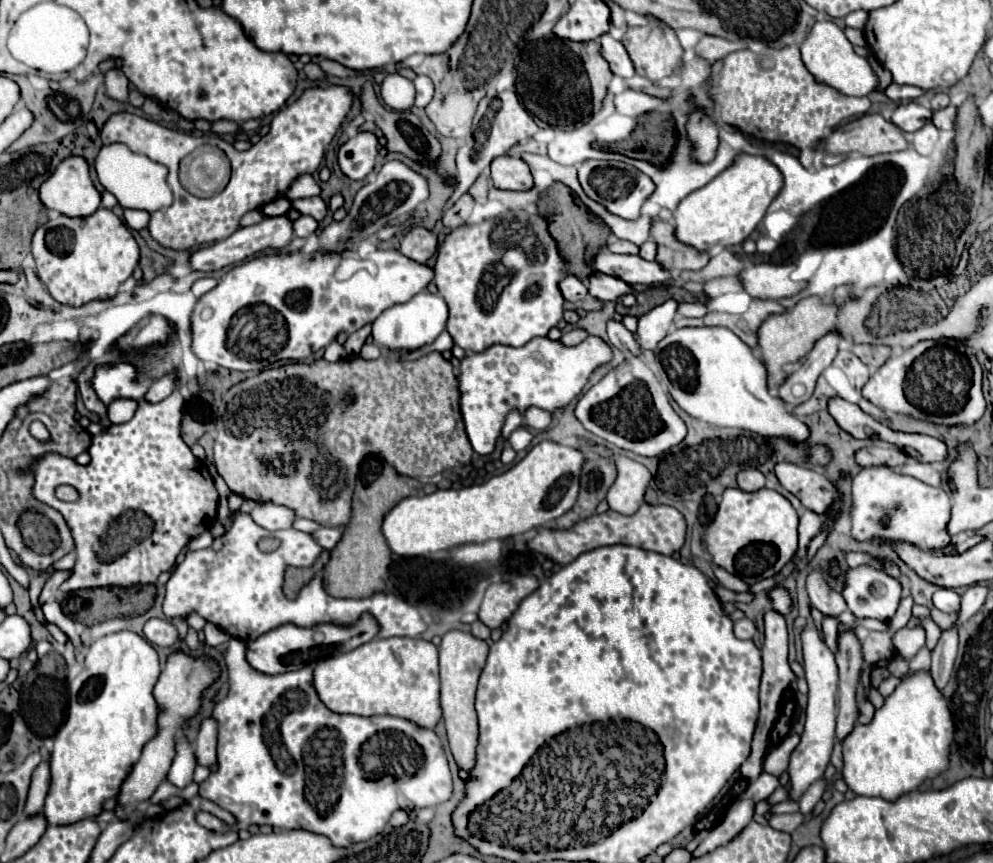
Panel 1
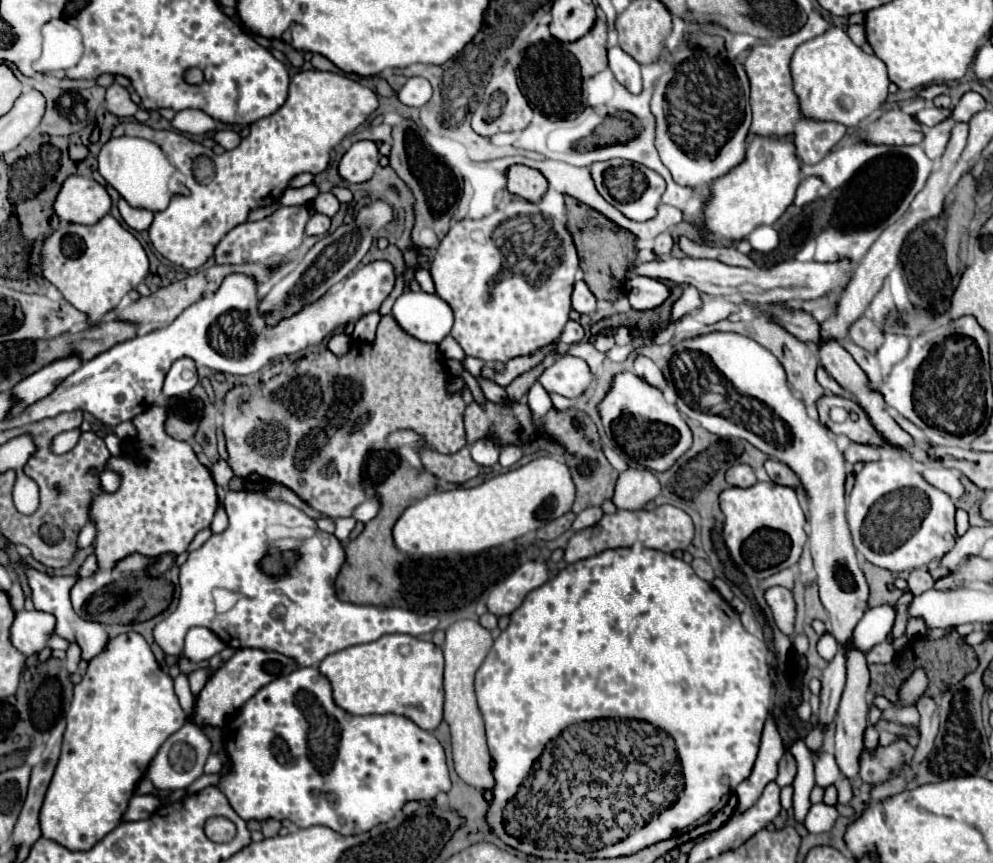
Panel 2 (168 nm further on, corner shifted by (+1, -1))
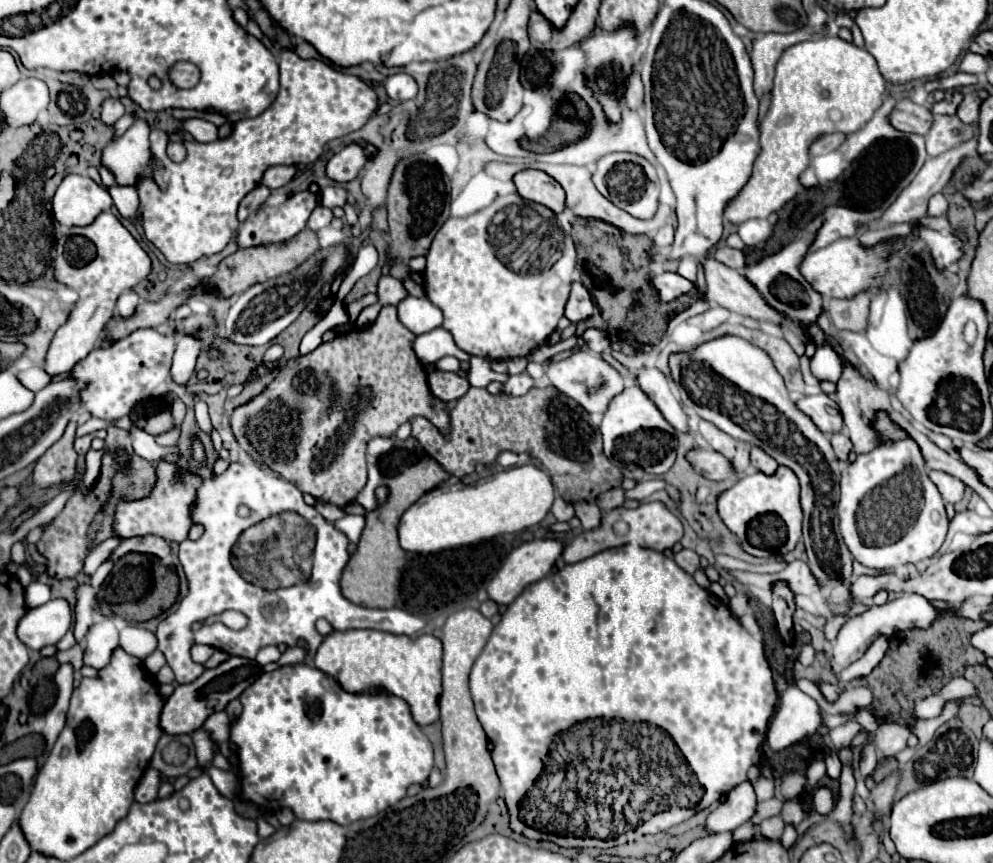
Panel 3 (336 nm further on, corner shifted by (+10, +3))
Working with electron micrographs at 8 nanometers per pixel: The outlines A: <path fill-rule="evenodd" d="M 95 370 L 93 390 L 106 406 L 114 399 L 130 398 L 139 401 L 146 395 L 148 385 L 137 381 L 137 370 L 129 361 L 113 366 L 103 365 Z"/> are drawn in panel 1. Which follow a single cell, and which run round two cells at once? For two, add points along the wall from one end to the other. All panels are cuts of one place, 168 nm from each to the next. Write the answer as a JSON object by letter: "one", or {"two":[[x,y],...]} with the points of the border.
{"A":"one"}

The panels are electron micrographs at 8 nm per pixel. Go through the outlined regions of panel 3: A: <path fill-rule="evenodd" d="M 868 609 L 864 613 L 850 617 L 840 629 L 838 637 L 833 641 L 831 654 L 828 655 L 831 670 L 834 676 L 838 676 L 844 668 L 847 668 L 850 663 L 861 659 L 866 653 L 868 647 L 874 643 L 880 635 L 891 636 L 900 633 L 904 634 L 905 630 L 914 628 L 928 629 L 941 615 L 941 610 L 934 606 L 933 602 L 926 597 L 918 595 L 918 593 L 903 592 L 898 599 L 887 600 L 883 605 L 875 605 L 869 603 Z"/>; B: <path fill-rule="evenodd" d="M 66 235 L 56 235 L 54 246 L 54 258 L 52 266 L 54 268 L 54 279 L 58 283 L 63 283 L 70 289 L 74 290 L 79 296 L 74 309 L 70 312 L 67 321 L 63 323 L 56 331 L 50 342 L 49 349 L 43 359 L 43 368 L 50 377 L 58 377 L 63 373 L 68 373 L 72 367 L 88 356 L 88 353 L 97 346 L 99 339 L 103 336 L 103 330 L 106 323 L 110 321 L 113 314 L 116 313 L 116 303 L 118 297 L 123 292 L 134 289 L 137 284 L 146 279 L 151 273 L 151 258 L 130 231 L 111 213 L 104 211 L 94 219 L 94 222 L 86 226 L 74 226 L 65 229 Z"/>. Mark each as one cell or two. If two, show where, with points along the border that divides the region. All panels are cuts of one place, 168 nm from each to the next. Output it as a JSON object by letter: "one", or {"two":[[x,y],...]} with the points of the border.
{"A":"one","B":"one"}

